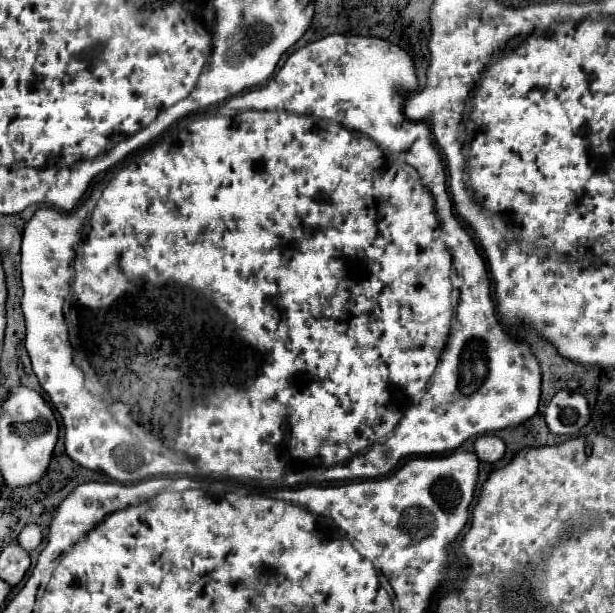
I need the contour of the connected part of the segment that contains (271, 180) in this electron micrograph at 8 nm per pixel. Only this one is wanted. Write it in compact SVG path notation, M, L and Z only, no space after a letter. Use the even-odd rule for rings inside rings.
M330 34L290 54L286 64L278 70L278 74L270 78L262 88L238 94L226 102L228 108L246 110L246 112L238 112L236 116L204 116L198 120L188 120L184 126L176 126L164 132L160 140L156 140L146 152L138 154L134 162L126 164L108 182L102 198L96 202L94 212L92 212L92 206L94 206L92 198L88 198L78 210L68 212L68 214L54 210L54 208L36 210L36 214L24 228L22 260L20 260L22 286L24 286L22 312L26 318L26 350L30 354L32 370L38 376L40 386L44 388L44 392L48 392L50 402L62 416L62 424L66 428L66 436L64 436L66 454L74 462L90 470L102 470L116 482L136 482L136 480L144 480L150 476L178 474L178 476L205 477L216 481L226 478L239 481L252 479L257 480L262 486L268 483L268 487L274 485L274 488L285 488L289 485L294 487L307 483L301 481L302 472L297 465L295 465L295 472L293 471L293 458L294 460L300 458L304 462L312 462L314 466L330 466L330 468L314 468L310 482L364 480L364 478L380 478L380 476L394 472L400 466L400 462L408 456L432 456L432 454L452 452L472 436L482 436L488 432L504 430L508 426L518 426L536 414L538 400L540 400L538 360L534 358L528 344L514 340L502 328L500 318L496 316L496 306L490 296L490 278L488 278L484 260L474 240L468 236L466 228L462 226L462 222L456 218L452 210L452 202L446 192L444 166L432 142L428 124L412 122L404 116L404 100L410 94L410 90L416 90L416 88L418 88L418 78L416 78L412 58L400 46L390 44L388 40L382 40L382 38L372 38L372 36ZM382 148L396 152L396 154L404 154L406 164L412 164L412 168L420 172L420 180L428 184L428 190L432 192L436 200L436 210L434 210L434 200L428 194L428 190L418 180L410 178L410 174L394 158L390 158L392 154L384 152ZM284 242L298 244L298 250L304 254L304 258L286 254ZM70 284L75 303L89 309L94 308L94 310L112 310L110 316L118 314L118 318L110 318L112 320L110 330L114 326L114 332L102 332L104 334L102 344L94 344L90 348L92 350L90 354L94 356L92 366L96 368L96 372L91 367L92 371L88 374L84 373L80 365L74 364L72 352L68 352L68 348L72 346L68 344L68 326L64 322L62 304L64 304L64 296L70 294ZM124 298L134 300L132 318L130 316L120 318L120 312L118 310L114 312L114 306L118 304L118 300L124 300ZM294 326L306 326L304 334L308 336L308 340L306 338L302 342L294 340L294 364L290 364L290 354L288 352L282 354L280 344L290 342L290 328ZM101 382L106 386L108 394L118 394L118 402L107 404L104 401L104 387Z

